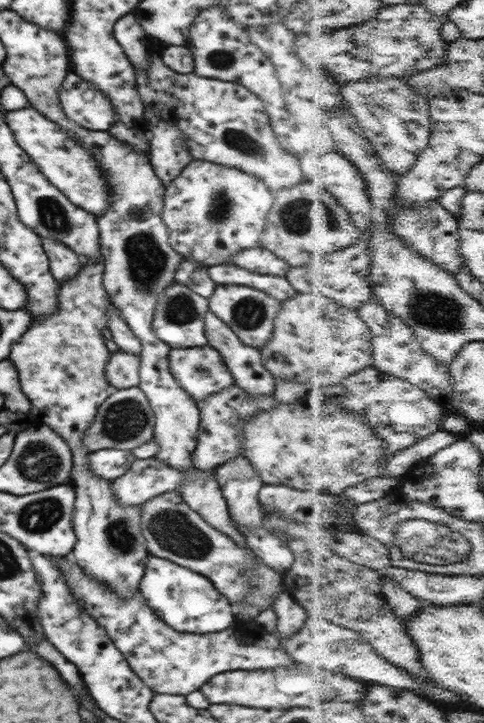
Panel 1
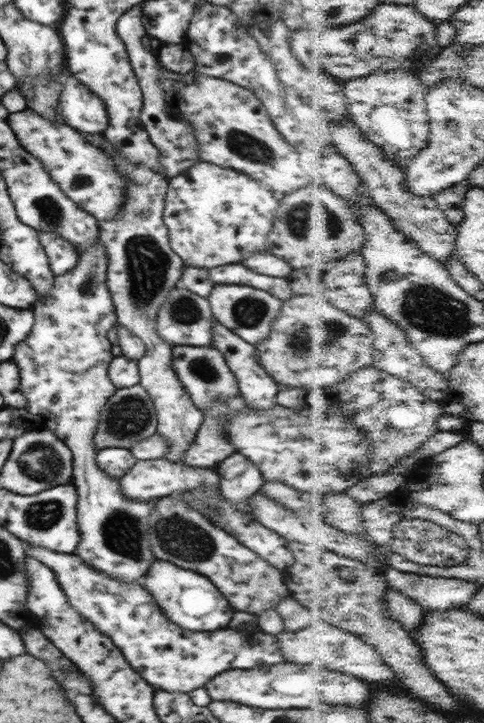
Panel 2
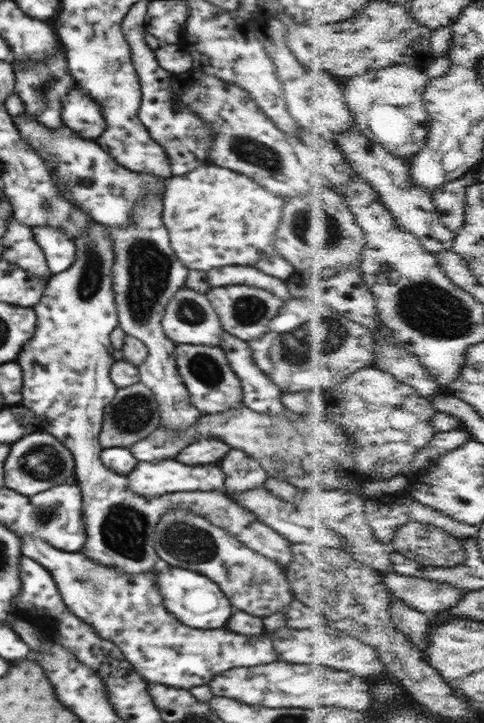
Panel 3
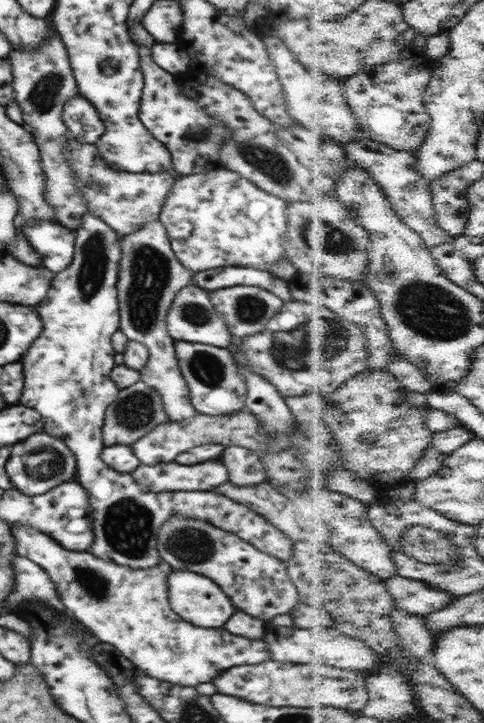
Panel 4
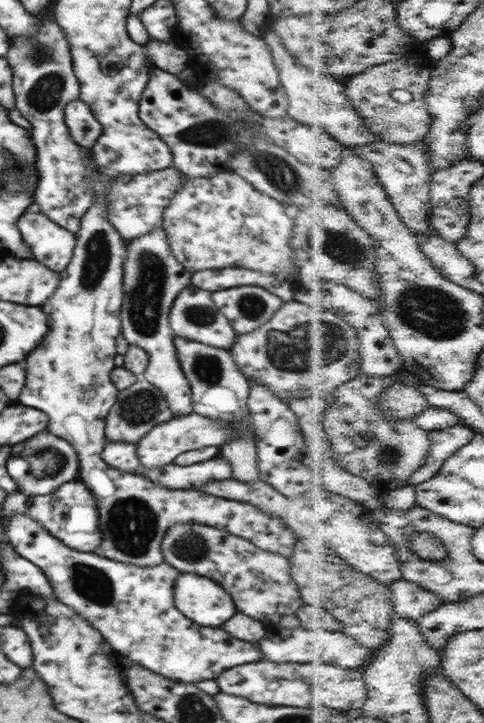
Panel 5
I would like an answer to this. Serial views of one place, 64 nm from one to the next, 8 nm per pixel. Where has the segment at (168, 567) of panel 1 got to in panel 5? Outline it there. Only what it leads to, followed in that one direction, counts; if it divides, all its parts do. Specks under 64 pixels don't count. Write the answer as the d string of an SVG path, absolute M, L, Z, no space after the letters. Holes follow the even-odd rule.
M181 573L174 582L174 605L195 624L222 627L237 613L230 593L210 577Z

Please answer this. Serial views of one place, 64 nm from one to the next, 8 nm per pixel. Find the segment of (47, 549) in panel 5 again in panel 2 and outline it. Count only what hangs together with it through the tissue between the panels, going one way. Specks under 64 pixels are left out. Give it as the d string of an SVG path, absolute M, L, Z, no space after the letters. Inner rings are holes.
M32 543L26 544L26 550L28 557L40 560L42 564L48 566L56 574L56 580L58 580L60 588L64 590L68 604L76 612L80 612L85 620L90 621L98 632L110 638L110 641L121 651L124 659L128 661L128 664L154 689L189 694L196 688L204 687L208 680L212 680L216 674L220 674L224 670L254 668L254 666L262 666L262 664L270 666L270 664L278 664L284 660L278 650L274 636L264 634L264 632L258 632L256 642L252 642L246 634L230 628L212 632L183 630L162 613L162 609L158 607L152 593L142 585L143 578L132 583L126 583L126 581L120 581L118 577L110 577L110 575L94 569L76 553L54 552L46 547L32 545Z

